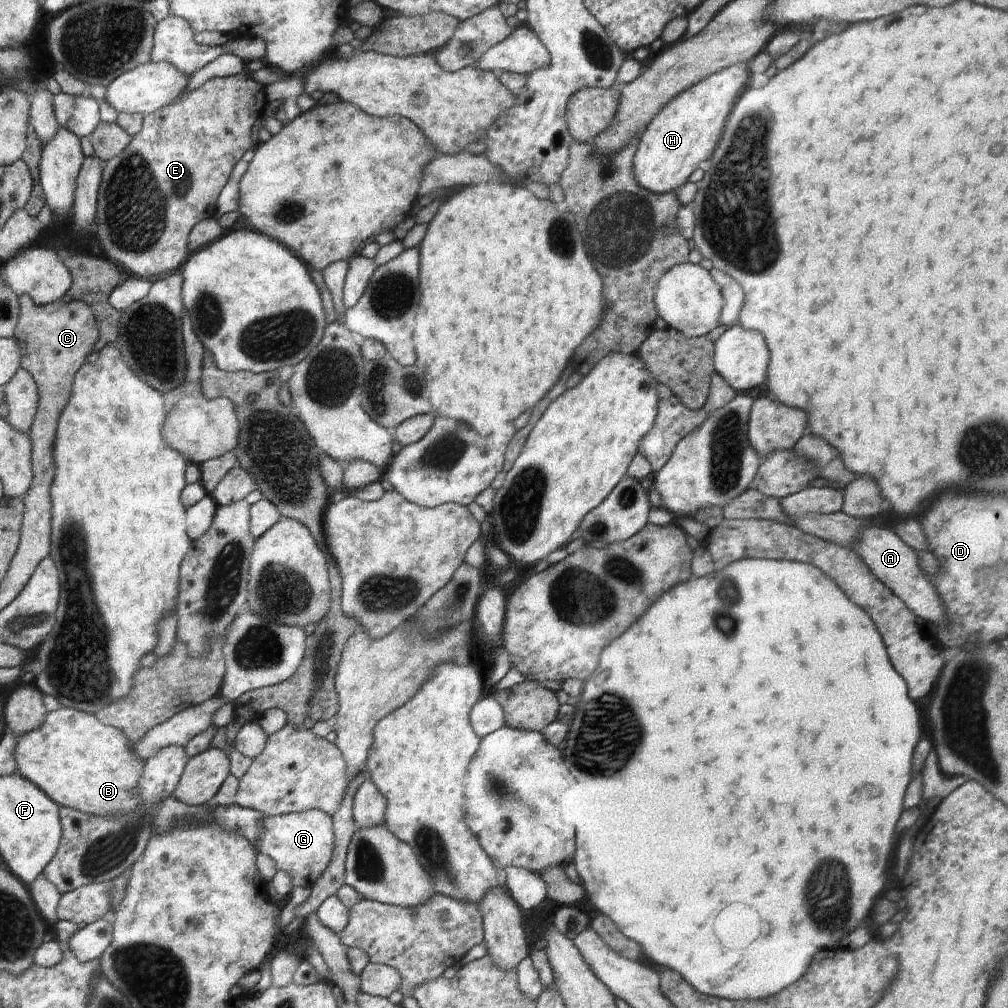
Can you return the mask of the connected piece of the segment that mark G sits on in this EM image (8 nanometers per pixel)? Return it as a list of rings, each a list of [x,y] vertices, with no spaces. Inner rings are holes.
[[[316,808],[305,812],[294,812],[264,818],[264,834],[256,842],[255,848],[269,856],[276,866],[290,876],[293,887],[312,888],[316,880],[328,866],[334,851],[334,832],[332,818]]]

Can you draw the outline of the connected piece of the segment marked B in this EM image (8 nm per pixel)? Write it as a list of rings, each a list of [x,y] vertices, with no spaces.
[[[70,707],[47,712],[40,728],[16,738],[14,762],[20,776],[30,780],[60,806],[76,808],[80,812],[88,812],[94,816],[116,816],[116,818],[130,812],[138,812],[142,808],[138,802],[136,786],[139,784],[140,776],[143,776],[144,763],[132,750],[131,742],[124,736],[122,730],[104,725],[92,713]]]

